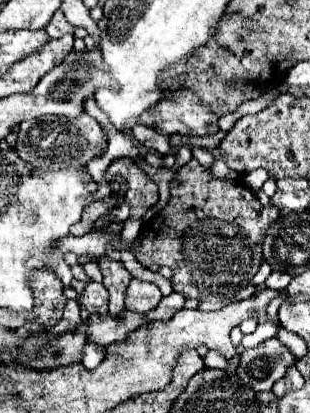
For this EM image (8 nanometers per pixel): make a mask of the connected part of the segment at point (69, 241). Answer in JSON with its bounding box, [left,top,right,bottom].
[57,231,119,257]

